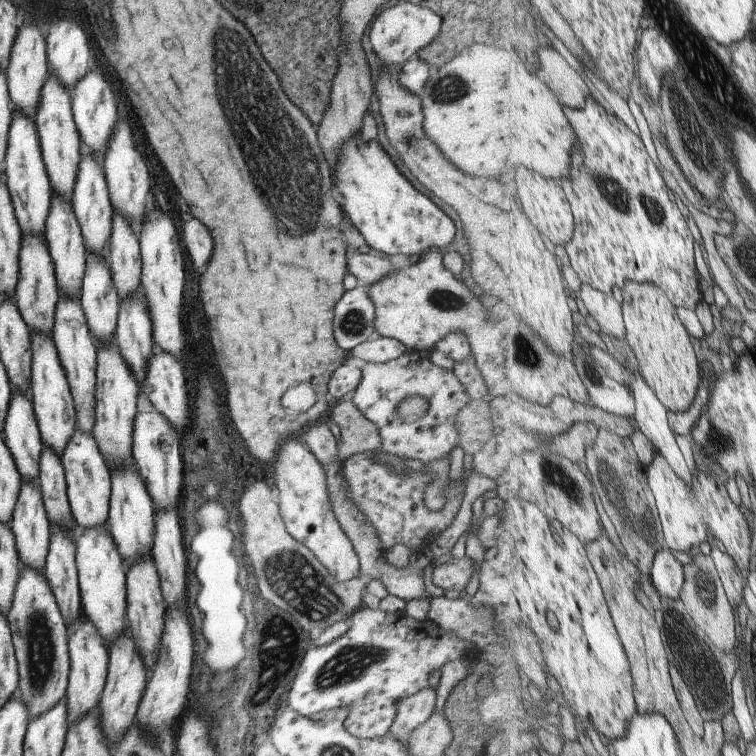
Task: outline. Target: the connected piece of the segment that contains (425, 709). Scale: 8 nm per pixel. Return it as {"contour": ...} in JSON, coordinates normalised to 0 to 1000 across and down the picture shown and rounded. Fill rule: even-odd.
{"contour":[[[561,910],[550,921],[540,921],[526,929],[526,942],[524,952],[516,962],[515,970],[542,992],[542,971],[553,966],[575,940],[577,913],[574,910]]]}

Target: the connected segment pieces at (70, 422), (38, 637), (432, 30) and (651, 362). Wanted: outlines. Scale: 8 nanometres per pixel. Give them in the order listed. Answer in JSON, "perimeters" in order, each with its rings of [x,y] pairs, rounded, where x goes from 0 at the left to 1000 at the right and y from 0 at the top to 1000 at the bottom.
{"perimeters":[[[[42,439],[40,452],[42,458],[40,515],[50,571],[56,579],[57,593],[66,593],[69,598],[74,598],[82,606],[101,566],[98,526],[95,526],[90,500],[87,500],[87,492],[82,487],[82,479],[79,479],[79,471],[74,466],[69,444],[58,442],[58,439]]],[[[37,749],[28,750],[25,759],[9,819],[26,893],[20,922],[34,931],[41,954],[86,922],[91,902],[90,836],[60,759]]],[[[532,3],[516,11],[507,9],[508,13],[495,24],[487,50],[489,58],[505,87],[517,89],[537,85],[552,69],[558,66],[566,58],[574,56],[574,50],[579,50],[579,42],[583,37],[583,22],[575,19],[566,9],[558,9],[557,5],[544,5],[542,3]]],[[[841,372],[828,374],[828,401],[833,415],[833,423],[828,426],[829,450],[849,481],[853,500],[888,544],[909,544],[921,529],[930,495],[913,447],[915,443],[899,419],[897,406],[873,378]]]]}

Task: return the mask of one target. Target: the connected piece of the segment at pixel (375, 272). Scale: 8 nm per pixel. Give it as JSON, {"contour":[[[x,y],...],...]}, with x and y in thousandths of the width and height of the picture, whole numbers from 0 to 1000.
{"contour":[[[466,324],[458,325],[458,339],[459,360],[471,368],[472,378],[487,381],[492,376],[503,373],[508,368],[508,362],[513,365],[516,360],[525,357],[516,344],[500,341],[488,335],[476,335],[474,327]]]}

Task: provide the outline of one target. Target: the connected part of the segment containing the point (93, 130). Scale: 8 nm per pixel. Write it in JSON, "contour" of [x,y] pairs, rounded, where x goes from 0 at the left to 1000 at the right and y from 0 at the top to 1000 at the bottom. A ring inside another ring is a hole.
{"contour":[[[124,90],[119,93],[111,103],[106,103],[101,108],[94,126],[95,151],[103,177],[106,179],[107,193],[112,197],[112,204],[124,204],[130,209],[130,214],[136,214],[140,204],[140,193],[146,190],[146,180],[148,180],[148,169],[153,161],[153,124],[148,124],[146,119],[146,106],[138,101],[135,93]]]}

